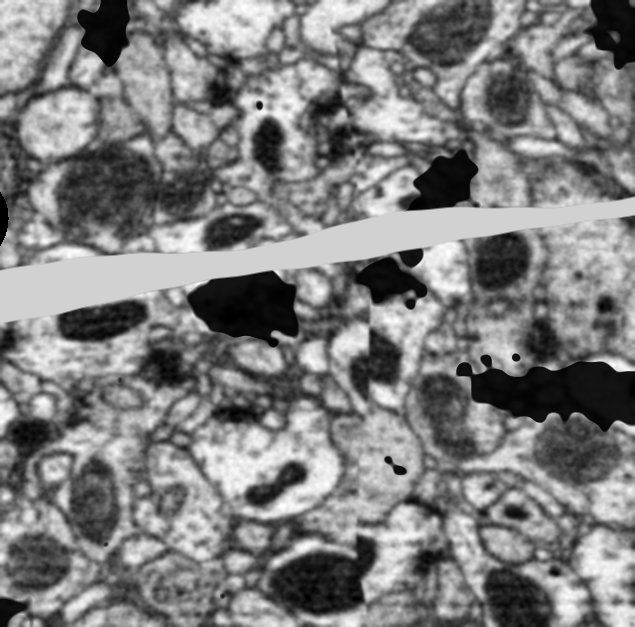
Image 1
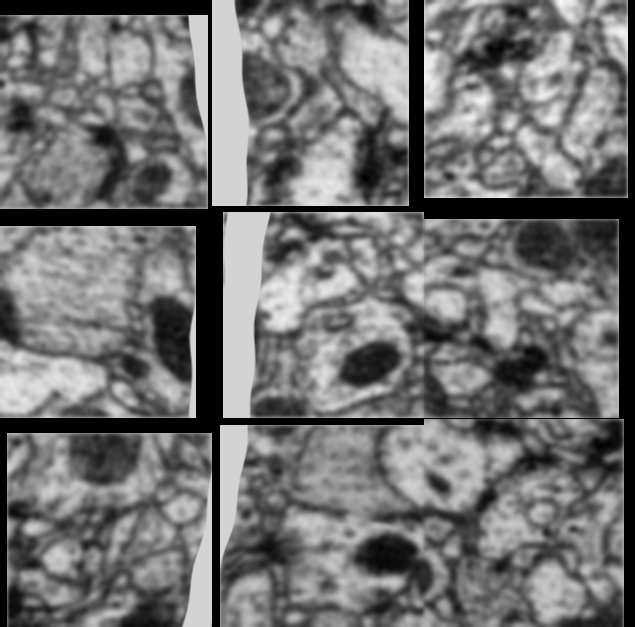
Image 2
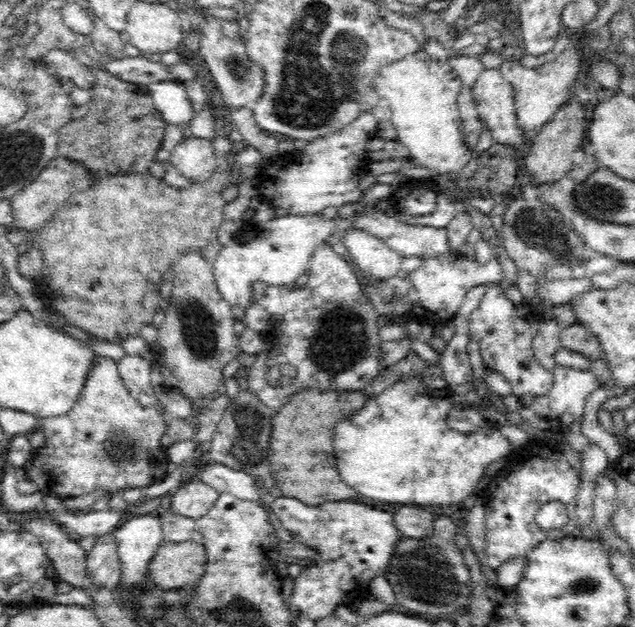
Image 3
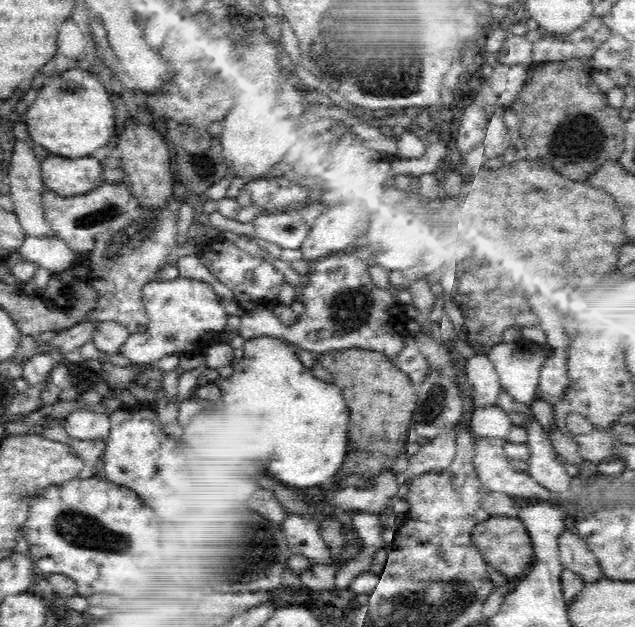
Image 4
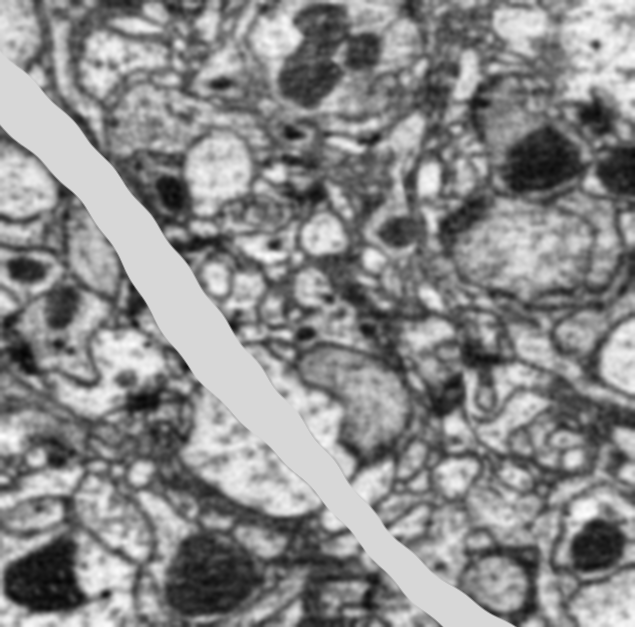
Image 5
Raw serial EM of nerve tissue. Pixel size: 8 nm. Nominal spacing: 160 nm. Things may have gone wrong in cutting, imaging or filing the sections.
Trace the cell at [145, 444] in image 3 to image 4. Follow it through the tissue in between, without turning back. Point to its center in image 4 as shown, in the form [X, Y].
[601, 389]

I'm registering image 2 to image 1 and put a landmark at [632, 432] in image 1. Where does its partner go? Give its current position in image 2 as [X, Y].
[32, 413]

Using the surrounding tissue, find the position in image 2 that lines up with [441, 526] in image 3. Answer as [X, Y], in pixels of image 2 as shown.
[448, 527]

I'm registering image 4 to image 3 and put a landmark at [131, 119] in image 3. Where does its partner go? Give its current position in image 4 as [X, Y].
[561, 97]

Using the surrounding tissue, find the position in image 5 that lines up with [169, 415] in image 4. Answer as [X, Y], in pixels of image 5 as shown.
[129, 466]

